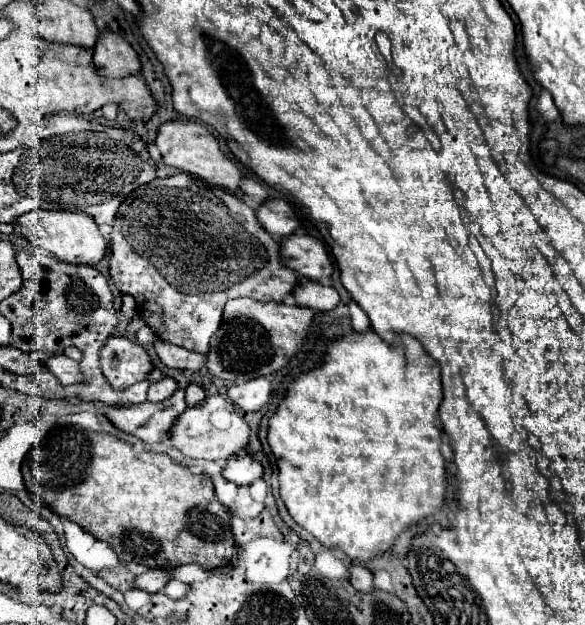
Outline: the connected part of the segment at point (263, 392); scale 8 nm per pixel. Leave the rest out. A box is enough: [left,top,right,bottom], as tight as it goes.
[226,377,272,411]

